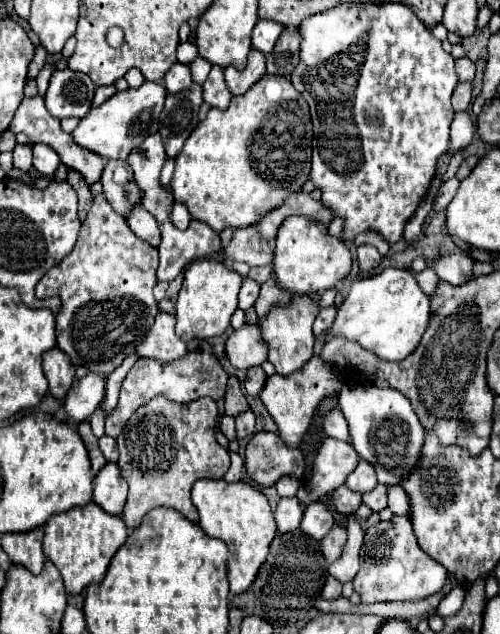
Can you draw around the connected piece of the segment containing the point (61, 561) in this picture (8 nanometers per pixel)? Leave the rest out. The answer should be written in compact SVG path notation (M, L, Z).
M94 500L86 506L76 506L52 516L46 522L44 532L44 554L60 570L68 594L80 594L88 584L98 584L104 578L112 556L128 536L122 518L102 510Z

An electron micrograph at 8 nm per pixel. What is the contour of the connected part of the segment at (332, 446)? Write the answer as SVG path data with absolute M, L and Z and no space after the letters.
M326 438L316 454L310 484L306 488L300 488L298 500L304 502L304 498L308 498L306 504L310 504L316 502L320 496L334 492L358 466L358 460L360 456L354 446L350 446L350 442Z

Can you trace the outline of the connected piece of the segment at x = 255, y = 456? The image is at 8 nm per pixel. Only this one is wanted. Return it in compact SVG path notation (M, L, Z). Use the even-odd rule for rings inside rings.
M258 432L246 444L244 466L256 484L272 486L284 474L300 478L304 472L304 456L298 448L288 448L278 434Z

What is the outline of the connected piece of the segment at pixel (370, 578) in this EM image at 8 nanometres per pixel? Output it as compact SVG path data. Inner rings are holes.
M392 516L390 522L378 524L378 540L376 544L386 542L386 550L382 550L384 556L370 556L374 550L366 550L360 558L360 572L354 578L354 590L360 594L362 602L390 602L390 600L402 600L402 602L416 602L430 598L438 594L448 578L448 570L430 558L416 542L412 522L408 516Z

